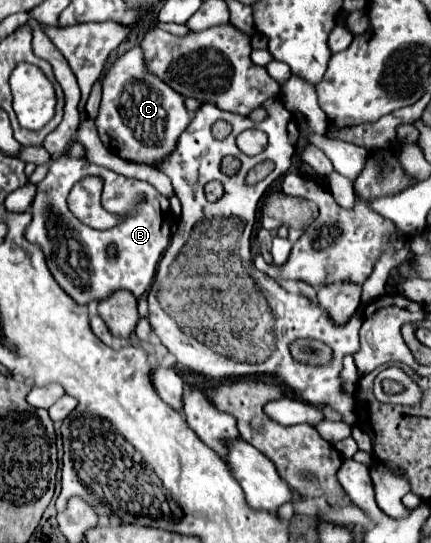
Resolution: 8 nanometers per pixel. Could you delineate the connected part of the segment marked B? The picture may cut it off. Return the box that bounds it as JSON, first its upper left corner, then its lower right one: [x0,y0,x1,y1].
[26,151,173,305]

